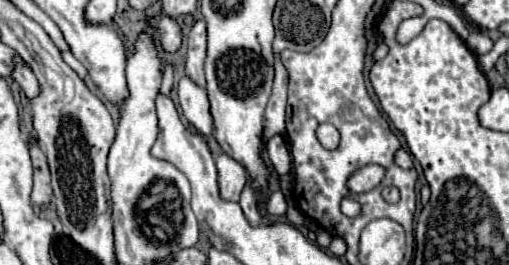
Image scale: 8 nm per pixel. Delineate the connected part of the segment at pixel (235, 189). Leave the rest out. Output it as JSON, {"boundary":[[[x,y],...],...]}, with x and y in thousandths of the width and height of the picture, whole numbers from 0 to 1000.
{"boundary":[[[436,577],[424,592],[424,630],[428,630],[428,698],[432,698],[436,751],[468,758],[475,706],[483,698],[483,675],[487,675],[479,623],[472,623],[468,608]]]}

